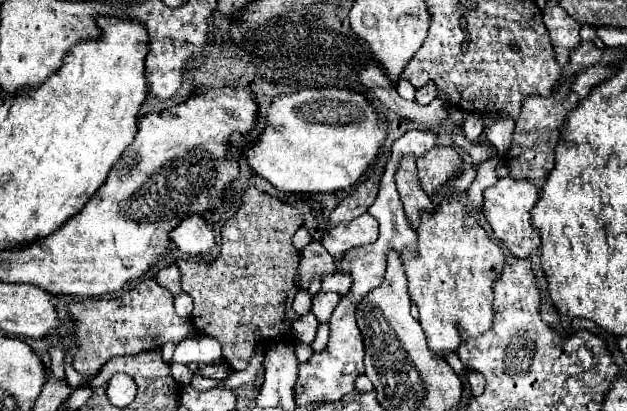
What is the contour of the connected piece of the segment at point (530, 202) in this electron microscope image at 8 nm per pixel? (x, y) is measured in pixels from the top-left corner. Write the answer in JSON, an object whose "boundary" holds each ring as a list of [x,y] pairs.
{"boundary":[[[500,178],[494,186],[486,188],[482,192],[484,202],[482,202],[482,214],[486,222],[490,224],[494,238],[502,242],[504,248],[510,250],[512,256],[516,258],[526,258],[534,250],[540,248],[540,236],[532,226],[530,220],[530,210],[534,208],[538,200],[538,188],[526,180],[514,180],[514,178]]]}

